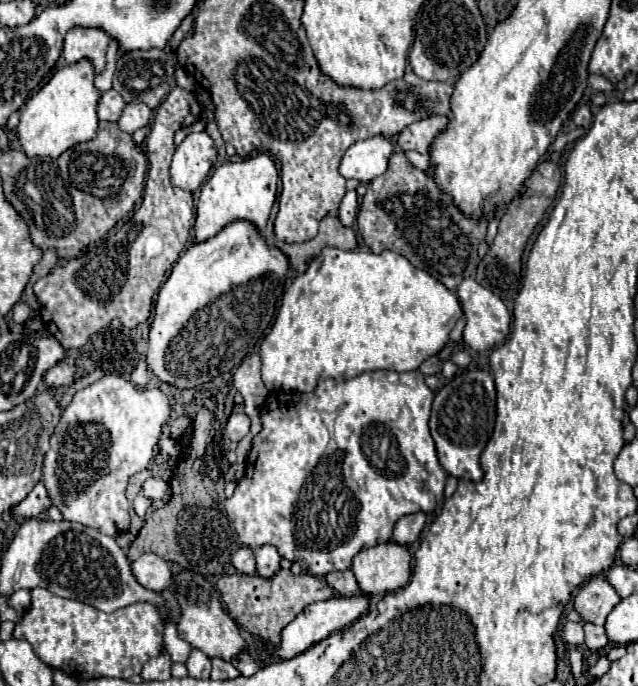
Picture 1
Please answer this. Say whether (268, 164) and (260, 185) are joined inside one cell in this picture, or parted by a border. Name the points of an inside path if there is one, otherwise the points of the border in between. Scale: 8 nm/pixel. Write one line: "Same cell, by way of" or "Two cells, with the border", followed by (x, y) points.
Same cell, by way of (265, 175)

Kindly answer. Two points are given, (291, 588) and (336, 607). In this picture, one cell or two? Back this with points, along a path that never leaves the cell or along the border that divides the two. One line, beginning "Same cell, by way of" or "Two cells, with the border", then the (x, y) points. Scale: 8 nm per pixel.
Two cells, with the border (264, 645), (280, 647), (282, 630), (298, 614), (301, 614), (306, 609), (306, 606), (310, 606), (315, 601), (321, 601), (321, 599), (337, 595)

